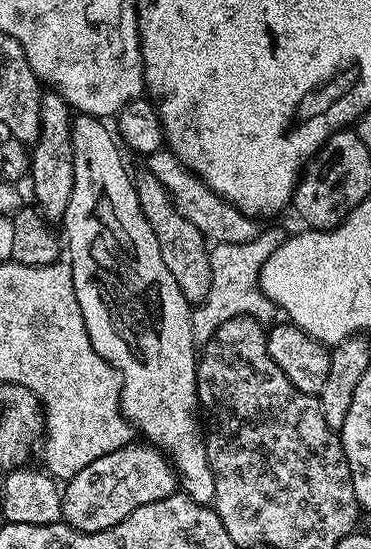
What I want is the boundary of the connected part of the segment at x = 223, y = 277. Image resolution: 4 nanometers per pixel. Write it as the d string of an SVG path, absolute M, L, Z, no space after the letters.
M261 230L252 241L243 243L214 243L210 253L212 265L212 289L208 289L208 297L197 304L192 311L192 329L194 342L204 345L216 333L224 321L232 321L237 315L249 315L264 296L258 286L258 278L262 272L264 261L276 253L276 249L287 239L287 232Z

